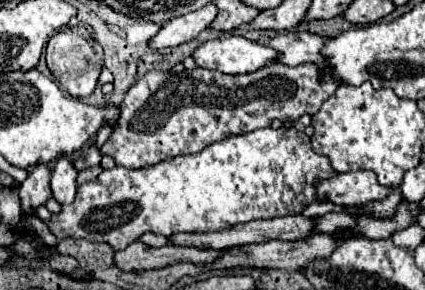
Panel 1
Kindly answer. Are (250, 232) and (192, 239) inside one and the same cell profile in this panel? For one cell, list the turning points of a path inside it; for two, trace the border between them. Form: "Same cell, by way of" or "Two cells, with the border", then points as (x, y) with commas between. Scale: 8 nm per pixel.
Same cell, by way of (221, 239)

